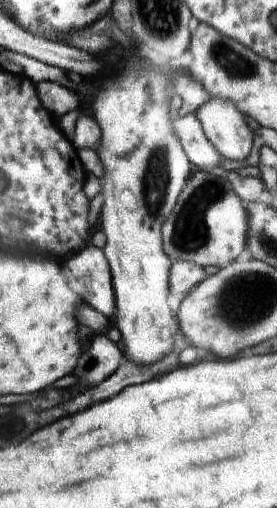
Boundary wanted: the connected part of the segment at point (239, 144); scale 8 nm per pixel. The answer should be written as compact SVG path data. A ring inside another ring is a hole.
M209 98L196 110L205 136L223 158L243 162L253 146L253 130L231 100Z

